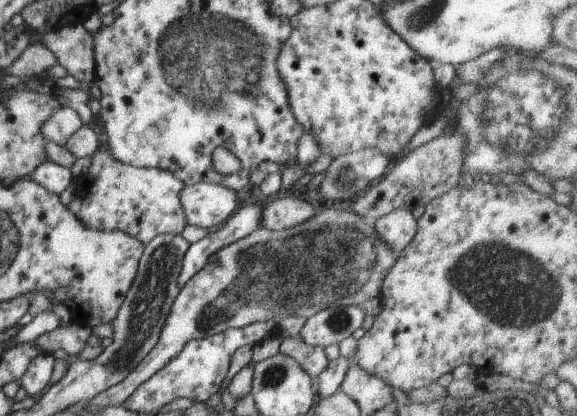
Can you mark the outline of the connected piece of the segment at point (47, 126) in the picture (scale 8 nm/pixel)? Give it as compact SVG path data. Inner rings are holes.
M60 106L40 125L40 132L46 142L52 141L64 147L67 138L82 125L80 115L75 110Z

